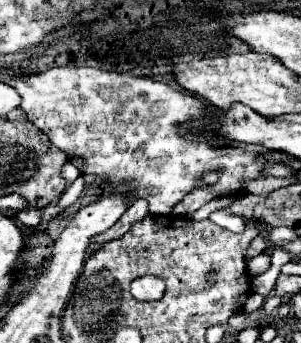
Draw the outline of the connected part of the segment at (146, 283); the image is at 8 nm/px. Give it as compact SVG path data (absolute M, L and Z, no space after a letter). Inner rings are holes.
M142 276L132 282L132 296L136 300L158 300L164 294L166 284L156 276Z

